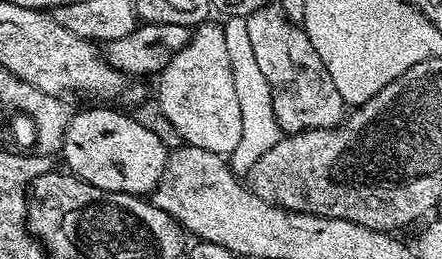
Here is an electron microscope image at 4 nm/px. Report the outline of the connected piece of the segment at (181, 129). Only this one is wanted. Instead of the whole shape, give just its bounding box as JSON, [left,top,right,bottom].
[156,24,242,155]

